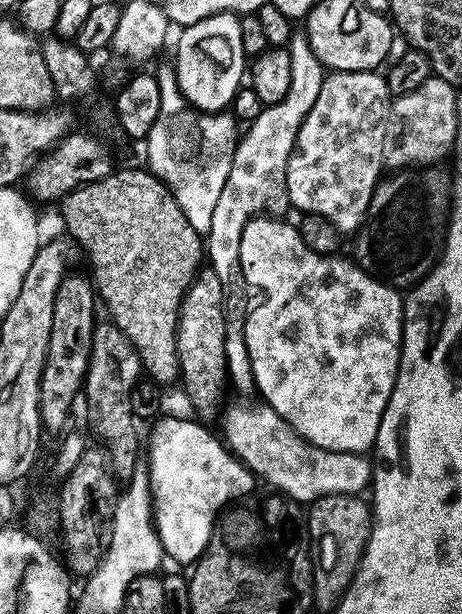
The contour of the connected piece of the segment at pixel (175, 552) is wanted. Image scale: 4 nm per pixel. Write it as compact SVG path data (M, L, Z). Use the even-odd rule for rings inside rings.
M166 415L155 420L152 440L146 443L146 474L152 486L152 513L165 556L176 563L192 565L203 555L220 512L233 501L243 500L240 499L243 495L251 493L254 476L217 436L216 440L202 424L195 423L200 421L195 418L175 419L172 415Z

